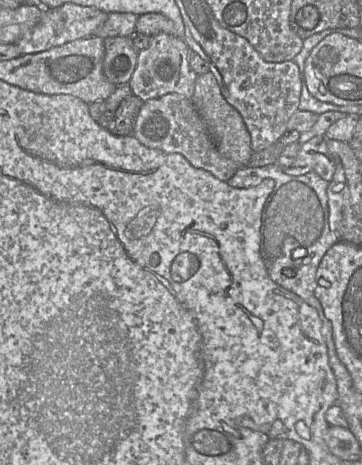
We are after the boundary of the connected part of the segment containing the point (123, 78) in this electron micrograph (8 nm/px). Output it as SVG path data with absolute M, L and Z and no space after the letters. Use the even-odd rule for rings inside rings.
M115 36L104 39L103 72L115 85L128 84L137 66L138 50L131 37Z

